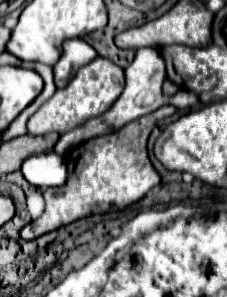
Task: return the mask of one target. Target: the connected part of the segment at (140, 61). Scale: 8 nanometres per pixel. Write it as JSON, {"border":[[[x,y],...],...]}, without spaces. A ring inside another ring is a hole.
{"border":[[[139,48],[133,62],[125,68],[125,88],[123,88],[121,96],[113,102],[113,106],[107,112],[103,112],[101,116],[89,118],[85,124],[65,132],[59,138],[59,142],[55,144],[55,152],[63,154],[65,150],[87,142],[89,138],[95,138],[95,136],[101,136],[101,134],[107,134],[107,132],[115,132],[117,128],[123,128],[127,122],[133,122],[139,116],[155,112],[163,104],[171,104],[175,108],[191,108],[191,106],[195,106],[199,102],[199,98],[189,90],[179,90],[179,92],[167,96],[163,92],[163,82],[165,82],[165,64],[163,64],[163,58],[159,56],[159,50],[157,48]]]}

